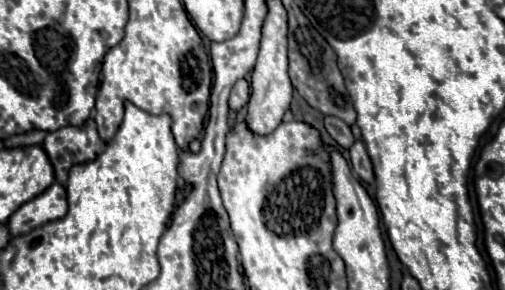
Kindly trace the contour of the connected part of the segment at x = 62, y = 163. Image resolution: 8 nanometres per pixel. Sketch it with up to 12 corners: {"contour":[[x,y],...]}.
{"contour":[[94,120],[46,134],[56,182],[102,152]]}

